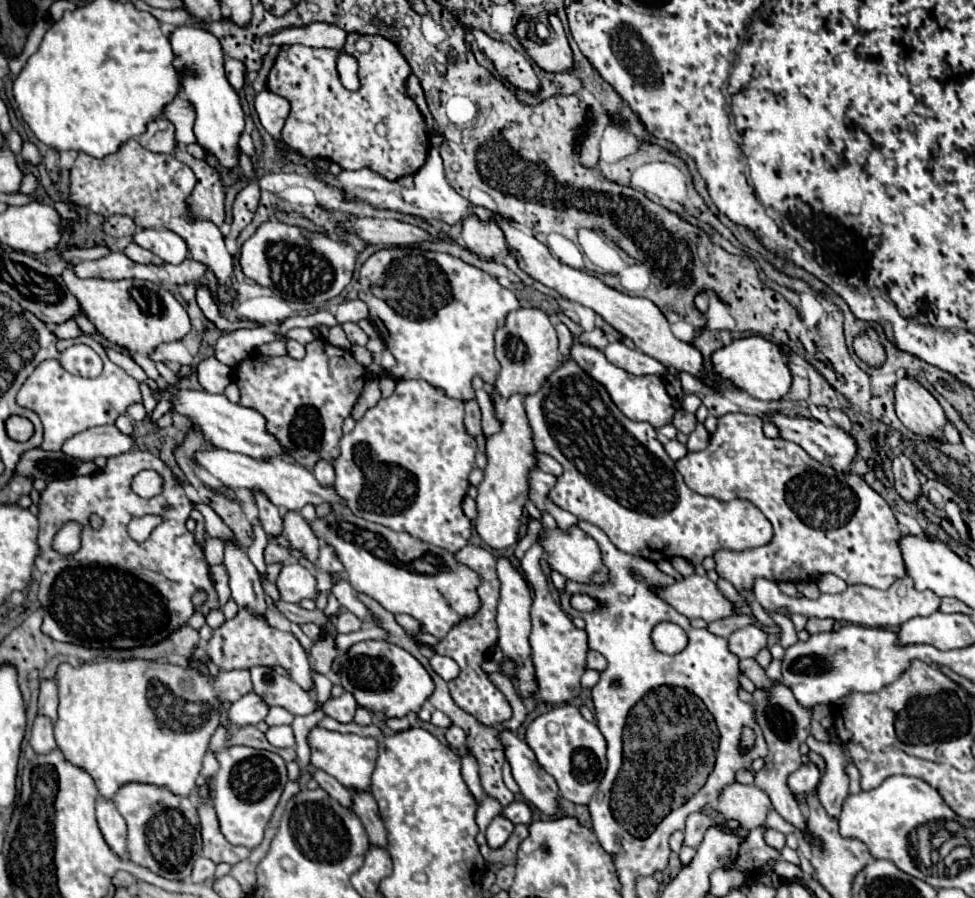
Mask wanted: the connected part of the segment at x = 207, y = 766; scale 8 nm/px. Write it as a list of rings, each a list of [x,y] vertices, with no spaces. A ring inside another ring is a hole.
[[[207,751],[205,757],[203,759],[203,766],[199,775],[198,781],[196,781],[196,785],[200,786],[205,784],[205,780],[209,776],[215,776],[215,774],[219,770],[219,763],[217,762],[215,755]]]

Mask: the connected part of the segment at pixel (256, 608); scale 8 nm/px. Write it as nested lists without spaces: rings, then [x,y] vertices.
[[[227,542],[225,566],[229,570],[231,596],[237,602],[237,606],[251,608],[251,612],[255,612],[255,616],[265,618],[265,614],[267,614],[265,592],[263,592],[261,582],[259,582],[259,572],[247,556],[247,550],[237,548],[237,546]]]

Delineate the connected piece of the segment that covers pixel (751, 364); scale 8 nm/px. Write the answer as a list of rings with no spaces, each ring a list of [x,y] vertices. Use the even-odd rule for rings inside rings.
[[[759,336],[733,340],[729,346],[713,352],[711,374],[759,400],[781,400],[791,388],[791,372],[779,348],[773,342]]]

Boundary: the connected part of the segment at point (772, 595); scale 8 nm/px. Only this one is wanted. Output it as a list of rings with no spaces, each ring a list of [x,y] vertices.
[[[903,576],[903,578],[895,580],[895,584],[891,584],[891,588],[887,588],[887,590],[855,584],[855,586],[849,586],[845,592],[821,594],[815,600],[809,600],[805,596],[803,598],[785,596],[773,582],[757,580],[753,594],[755,594],[757,602],[769,612],[779,612],[785,616],[803,614],[807,618],[833,618],[835,622],[843,620],[847,624],[859,624],[859,626],[867,626],[867,628],[891,628],[891,630],[899,628],[903,622],[907,622],[915,616],[933,614],[941,604],[941,598],[935,596],[931,590],[915,590],[911,576]]]

